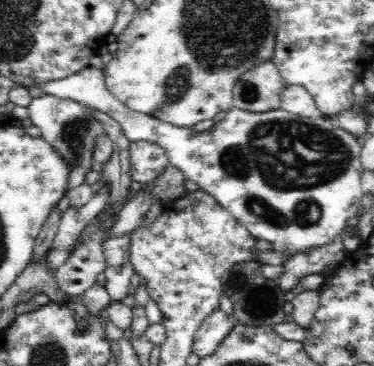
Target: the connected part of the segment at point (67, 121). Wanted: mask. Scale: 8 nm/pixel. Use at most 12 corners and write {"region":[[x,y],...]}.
{"region":[[52,95],[33,99],[31,124],[71,167],[68,190],[96,167],[105,132],[95,110]]}

